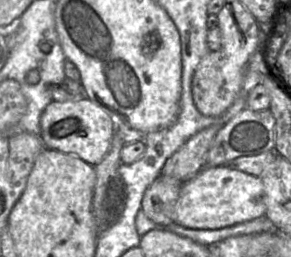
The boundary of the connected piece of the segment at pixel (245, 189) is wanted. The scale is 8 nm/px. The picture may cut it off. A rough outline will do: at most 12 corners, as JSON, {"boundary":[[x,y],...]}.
{"boundary":[[204,167],[183,182],[175,223],[220,229],[265,216],[257,176]]}

